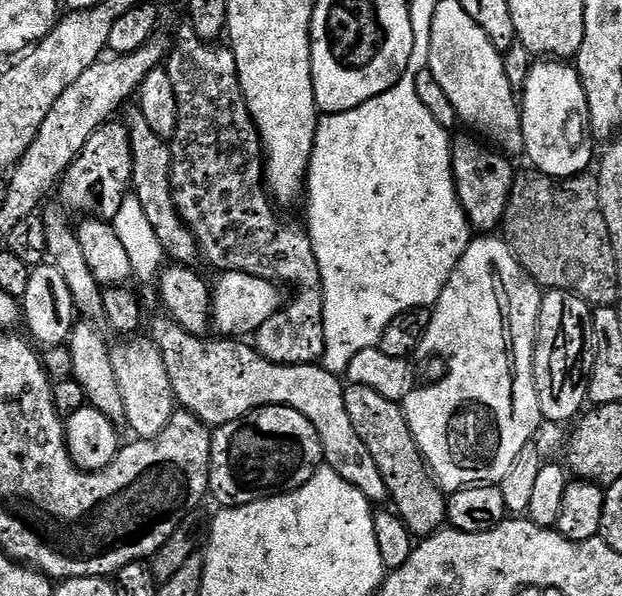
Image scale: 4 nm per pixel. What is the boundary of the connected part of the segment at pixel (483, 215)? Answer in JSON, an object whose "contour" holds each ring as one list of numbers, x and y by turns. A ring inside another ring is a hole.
{"contour":[[475,137,472,138,451,139,452,175,456,195,473,231,496,232,501,229,506,204,510,200,512,181,515,180,517,171,512,170,513,159,509,155]]}

